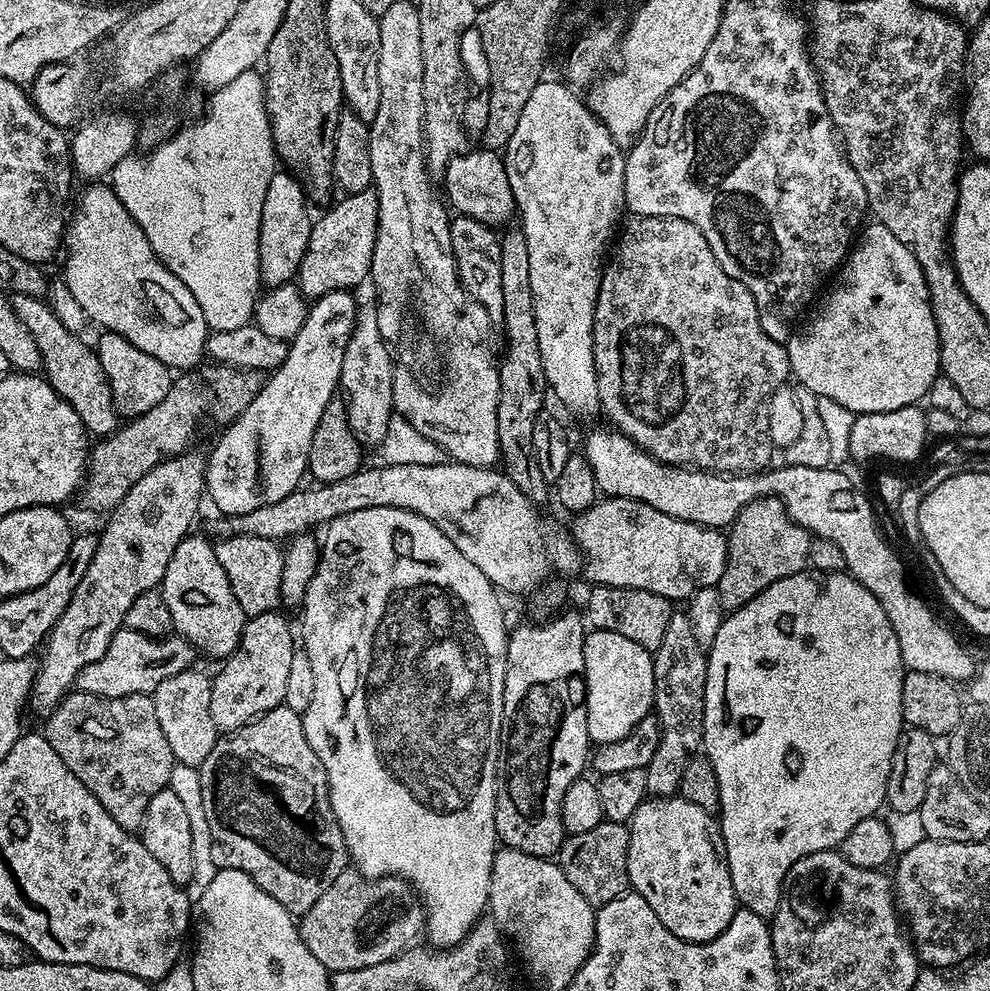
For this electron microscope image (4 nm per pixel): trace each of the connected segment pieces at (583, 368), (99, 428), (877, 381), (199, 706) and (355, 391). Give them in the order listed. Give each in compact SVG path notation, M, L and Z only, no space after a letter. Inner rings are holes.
M541 79L540 84L534 86L534 94L530 94L530 99L526 101L526 106L522 109L522 118L518 118L518 127L514 130L508 147L503 149L502 155L506 166L506 178L510 178L510 190L516 199L518 220L520 216L521 221L519 220L519 223L524 230L526 250L530 250L530 290L534 290L534 322L538 326L538 350L542 350L542 370L546 374L546 382L554 400L556 396L557 402L566 411L573 412L576 416L592 416L595 412L601 411L600 399L598 398L598 374L594 366L594 334L592 333L594 330L594 310L600 289L602 269L606 264L606 253L609 251L610 241L621 223L620 215L625 215L626 212L624 203L625 153L614 142L612 135L608 132L607 125L597 119L592 109L581 97L579 100L575 96L577 93L567 83L561 82L559 79L557 79L558 81L548 79Z
M13 295L11 301L14 314L36 339L42 357L42 372L49 386L63 400L74 406L78 418L82 418L84 428L89 434L96 438L113 435L118 427L118 413L116 407L112 405L110 382L102 370L102 362L96 357L95 351L89 345L87 348L77 333L62 326L62 322L58 322L51 307L41 297Z
M875 222L869 224L868 229L865 227L859 233L858 239L851 245L848 255L844 257L838 271L835 273L834 279L831 281L831 284L833 283L832 289L829 290L828 297L824 300L824 305L817 310L816 317L801 332L800 329L793 331L786 341L788 366L794 380L796 376L797 381L795 383L799 387L813 392L816 397L832 398L839 405L844 406L855 414L902 410L902 406L919 405L927 397L934 378L941 375L938 326L934 322L934 314L928 301L928 287L924 281L922 266L918 266L914 254L910 254L908 247L902 242L898 242L898 238L894 238L894 234L890 234L890 230L886 230L886 226Z
M196 671L174 674L174 678L166 678L166 682L162 682L162 686L158 686L156 691L151 693L154 714L158 714L162 734L166 734L166 742L170 742L173 761L191 768L199 768L206 762L210 750L214 750L218 739L214 718L210 718L212 681L207 675L204 677L202 673Z
M361 303L356 309L356 325L350 334L346 354L342 358L342 374L339 391L346 401L348 427L361 445L383 445L388 424L392 421L392 387L394 370L392 369L392 350L382 338L378 328L376 304ZM344 392L344 393L343 393Z

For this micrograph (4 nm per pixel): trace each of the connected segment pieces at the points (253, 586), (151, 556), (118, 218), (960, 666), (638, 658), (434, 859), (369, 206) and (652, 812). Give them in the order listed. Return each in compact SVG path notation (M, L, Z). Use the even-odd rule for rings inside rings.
M225 535L223 539L221 544L215 545L216 557L230 578L230 590L234 590L234 598L238 598L238 606L242 606L245 617L277 611L282 604L280 591L284 553L281 545L275 540L257 536Z
M189 450L181 456L163 460L150 474L142 474L134 486L130 486L130 494L122 498L122 502L107 517L104 533L99 533L98 543L94 550L94 558L90 566L86 566L86 574L82 582L78 582L78 590L74 590L74 598L70 598L70 606L62 614L62 618L48 633L46 645L43 647L44 661L38 664L36 681L32 687L30 697L31 707L37 708L41 714L47 714L68 695L75 685L78 674L92 662L98 662L102 654L110 646L114 634L125 627L126 610L138 594L159 589L166 574L166 566L170 566L170 558L174 558L174 550L178 542L182 542L189 535L192 523L200 512L200 499L206 496L204 472L208 469L205 453Z
M92 182L85 188L88 189L81 194L80 205L74 208L66 224L66 235L62 244L66 252L68 248L68 257L64 260L62 283L70 290L70 294L74 294L74 302L78 302L78 306L82 306L85 317L87 317L91 323L93 320L94 323L101 324L99 326L101 329L122 334L122 338L126 338L126 342L134 342L134 346L138 346L138 350L143 350L146 354L152 355L153 358L158 358L158 362L162 362L167 368L173 370L191 370L197 367L197 365L203 361L200 359L205 359L206 345L210 335L208 323L202 314L202 306L198 306L198 302L194 302L194 294L186 286L186 282L182 282L182 278L175 276L175 274L156 257L154 250L150 246L150 242L146 238L146 234L142 230L142 226L138 226L138 222L134 220L130 214L130 210L126 210L126 206L122 206L122 202L114 189L104 182Z
M611 427L596 428L584 440L582 455L594 470L596 487L605 497L625 496L662 510L674 518L702 524L706 528L724 530L731 525L737 514L759 496L779 496L784 509L796 524L801 524L813 537L829 540L838 547L845 558L845 569L886 610L894 638L898 638L898 650L902 650L902 662L910 672L938 674L953 682L971 681L974 664L968 652L956 641L948 628L936 621L928 604L912 592L904 564L896 552L884 541L876 529L876 516L872 504L852 485L844 470L835 467L811 468L784 464L769 467L751 476L730 476L719 472L701 472L699 468L678 468L675 464L664 464L648 452L643 452L633 440L626 438Z
M601 628L589 631L584 638L584 686L588 705L588 739L599 746L618 742L635 730L640 722L649 719L655 702L655 678L653 653L638 646L638 642L630 642L622 634L614 634Z
M390 506L354 510L350 514L342 514L338 518L329 520L323 532L324 540L322 536L320 561L316 567L314 578L310 580L310 586L306 590L302 605L302 611L304 611L304 644L302 644L302 650L310 658L310 666L314 669L314 698L310 702L308 709L302 713L306 742L310 742L311 752L318 754L318 758L326 770L330 806L334 810L334 818L342 830L342 838L346 838L348 855L355 871L361 872L363 876L369 878L399 876L400 879L407 880L416 889L416 895L420 897L420 903L424 906L426 936L433 940L429 941L441 949L450 948L454 944L462 943L468 937L468 931L476 925L477 920L485 915L486 909L489 907L488 891L490 890L491 867L494 866L494 858L498 849L498 837L496 835L496 782L502 759L504 671L506 670L506 650L508 649L509 633L509 629L507 627L504 628L504 608L500 605L502 596L498 589L492 585L490 578L486 578L486 574L482 574L482 570L478 570L478 566L474 566L474 562L470 562L470 558L466 558L466 554L462 554L462 550L458 550L458 546L454 546L454 542L450 542L450 538L446 538L446 534L442 534L442 530L438 530L438 526L434 526L434 522L422 518L422 514L414 514L410 510L391 508Z
M375 187L361 192L341 195L341 200L325 216L317 215L312 225L310 242L304 251L298 273L298 287L305 297L319 298L328 292L346 292L356 290L363 280L369 279L374 258L374 242L378 234L378 198Z
M679 794L653 796L645 798L638 810L634 810L628 833L630 846L626 870L631 891L646 898L650 910L658 914L658 922L662 922L670 934L691 944L705 944L718 938L718 934L730 926L730 918L734 918L738 901L734 894L734 882L730 878L728 860L724 856L724 839L720 837L717 817L702 810L702 806L694 806L694 802Z

